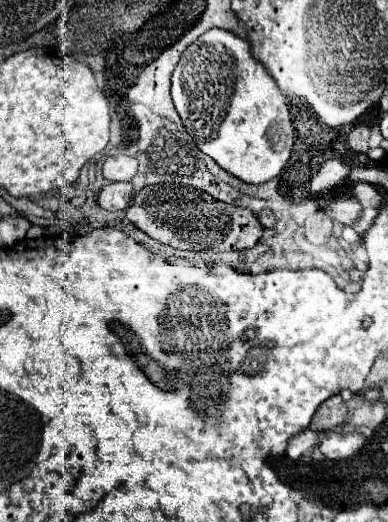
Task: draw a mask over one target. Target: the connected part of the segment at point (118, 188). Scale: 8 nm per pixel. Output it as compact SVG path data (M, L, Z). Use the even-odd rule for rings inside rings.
M109 182L99 192L99 206L113 212L113 210L125 210L131 204L133 198L133 184L129 182Z

